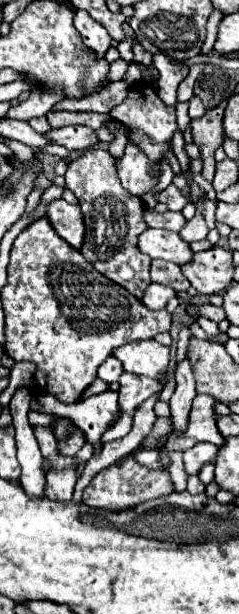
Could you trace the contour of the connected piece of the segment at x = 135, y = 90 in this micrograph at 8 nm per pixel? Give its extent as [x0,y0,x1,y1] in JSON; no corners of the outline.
[110,83,176,141]

